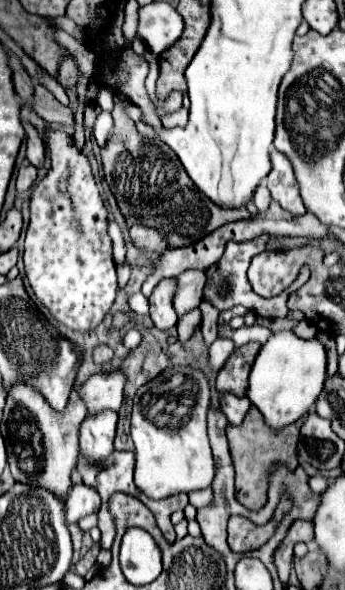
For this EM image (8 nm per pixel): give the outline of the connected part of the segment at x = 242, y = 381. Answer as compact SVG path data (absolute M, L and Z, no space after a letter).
M247 343L227 359L227 363L217 375L219 393L233 393L237 397L245 397L249 387L249 373L259 349L261 349L261 343Z

